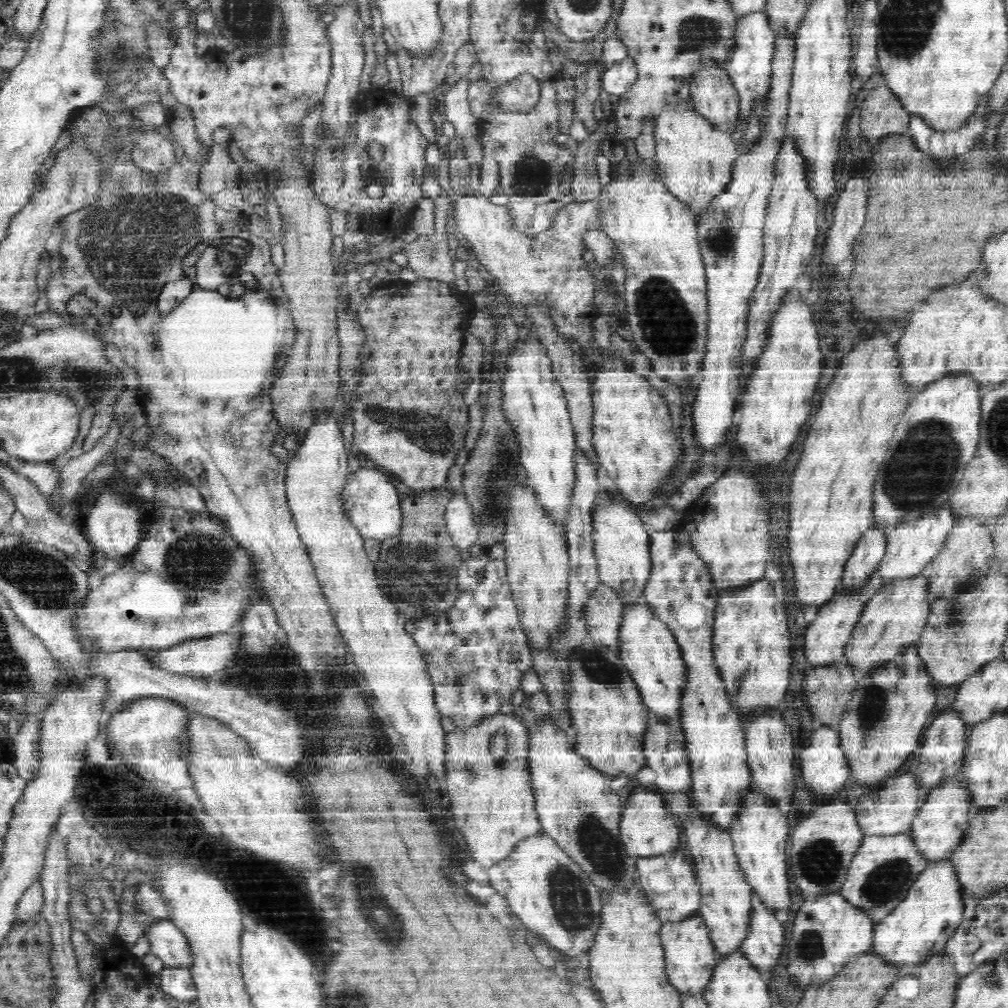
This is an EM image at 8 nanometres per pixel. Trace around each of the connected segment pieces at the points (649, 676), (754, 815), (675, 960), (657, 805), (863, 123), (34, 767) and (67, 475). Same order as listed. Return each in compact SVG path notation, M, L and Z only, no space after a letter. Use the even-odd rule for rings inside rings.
M641 603L625 609L620 636L618 644L619 657L637 684L641 699L652 713L654 721L666 723L666 725L680 726L683 722L682 698L684 689L688 684L689 670L683 657L683 650L678 644L674 633L669 629L666 622L656 618L648 605Z
M752 792L746 800L746 806L741 812L737 823L733 824L732 834L735 855L740 868L745 872L747 881L753 888L757 904L762 904L767 910L786 921L787 913L792 906L792 890L790 890L790 874L788 874L788 822L782 817L782 809L769 806L762 796Z
M698 915L688 920L663 923L659 937L664 951L665 971L670 984L675 986L683 997L702 997L719 963L719 956L712 946L708 927L702 917Z
M636 790L630 800L624 806L622 822L619 824L620 836L626 846L626 852L636 857L651 857L676 852L680 846L680 828L674 822L674 816L670 816L664 810L664 802L658 794Z
M880 84L863 96L859 125L873 149L884 135L909 130L912 114L888 84Z
M22 716L19 733L13 738L15 747L14 768L19 776L32 784L40 776L41 762L41 721L36 716Z
M116 422L112 424L110 432L106 436L102 437L96 446L85 452L83 455L75 459L69 459L61 468L61 491L59 494L65 498L65 500L71 500L78 497L81 491L81 483L85 476L88 476L90 472L94 471L96 464L104 454L110 454L112 448L116 446L116 443L120 443L118 439L119 428L117 428Z

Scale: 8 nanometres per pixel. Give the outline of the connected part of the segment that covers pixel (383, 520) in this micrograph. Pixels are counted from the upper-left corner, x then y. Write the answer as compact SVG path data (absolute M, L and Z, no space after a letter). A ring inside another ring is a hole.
M360 468L348 475L343 492L344 508L363 537L388 539L403 530L401 495L392 480L377 469Z

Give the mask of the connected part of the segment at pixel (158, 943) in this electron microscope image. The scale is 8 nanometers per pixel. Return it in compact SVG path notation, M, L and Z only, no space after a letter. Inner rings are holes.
M171 918L158 920L149 929L150 952L158 956L166 968L190 970L195 964L188 937Z

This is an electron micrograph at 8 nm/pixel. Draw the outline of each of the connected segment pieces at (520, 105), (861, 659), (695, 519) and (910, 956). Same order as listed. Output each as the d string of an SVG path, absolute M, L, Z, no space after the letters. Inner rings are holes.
M523 74L502 87L495 98L495 102L500 102L500 105L506 110L528 112L536 107L539 96L539 80L532 75Z
M929 567L906 578L886 580L864 607L845 647L845 658L859 674L867 674L884 660L900 654L904 646L919 640L928 620L935 596L929 581Z
M741 470L721 471L720 477L705 488L704 494L695 500L686 513L686 530L692 536L692 548L698 558L704 562L710 582L716 587L716 596L746 588L764 579L766 566L770 560L770 535L766 529L764 508L768 501L762 497L762 485L756 483L754 477L747 476Z
M950 858L928 860L899 904L875 924L872 949L900 967L918 964L931 953L944 952L947 940L956 932L964 918L965 891L959 872Z

